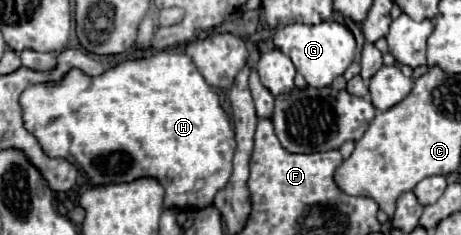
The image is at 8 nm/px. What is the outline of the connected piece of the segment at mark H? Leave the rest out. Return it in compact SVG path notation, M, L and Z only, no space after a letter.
M162 50L162 52L156 52L152 56L144 56L144 58L136 58L136 60L124 60L120 64L116 64L114 68L110 68L108 72L100 74L100 76L88 76L86 72L80 72L78 68L72 68L58 82L34 84L32 88L26 88L20 94L20 108L24 112L24 128L28 128L28 132L32 132L32 136L36 136L36 140L40 140L40 146L44 148L46 156L52 156L52 158L66 158L66 156L70 156L70 158L74 158L76 164L80 164L80 168L84 170L84 174L88 176L88 180L92 184L132 182L132 180L142 178L142 176L158 178L160 184L166 190L166 196L164 196L164 206L166 208L200 210L204 206L210 206L212 200L214 200L214 194L220 188L224 188L224 184L228 182L228 178L232 174L232 154L234 154L234 148L236 148L234 130L232 130L232 126L230 126L222 106L220 106L218 94L204 82L204 78L196 70L192 58L186 56L182 50Z

